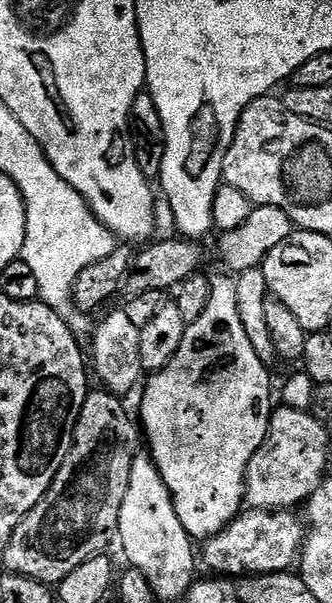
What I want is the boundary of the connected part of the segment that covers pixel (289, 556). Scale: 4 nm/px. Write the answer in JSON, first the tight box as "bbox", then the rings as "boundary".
{"bbox":[202,509,306,577],"boundary":[[[252,509],[238,514],[237,518],[225,529],[215,536],[208,538],[202,545],[203,561],[207,568],[217,572],[214,574],[225,577],[239,575],[260,575],[263,573],[280,573],[290,570],[299,559],[302,550],[302,544],[306,538],[306,526],[302,518],[294,516],[295,513],[290,510],[270,510],[270,509]]]}

